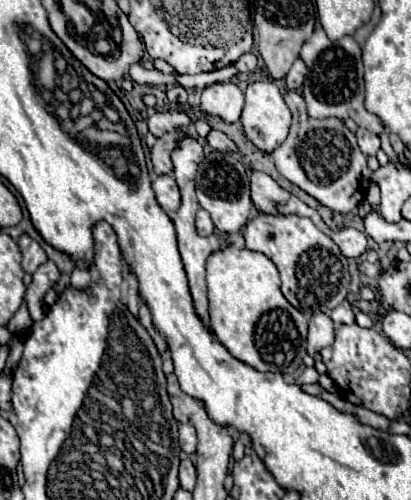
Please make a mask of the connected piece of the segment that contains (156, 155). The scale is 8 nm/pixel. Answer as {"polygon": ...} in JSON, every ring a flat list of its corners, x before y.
{"polygon":[[155,145,151,151,151,161,153,161,153,171,155,175,163,175,163,173,171,173,173,171,173,163,171,163,171,151,177,145]]}

